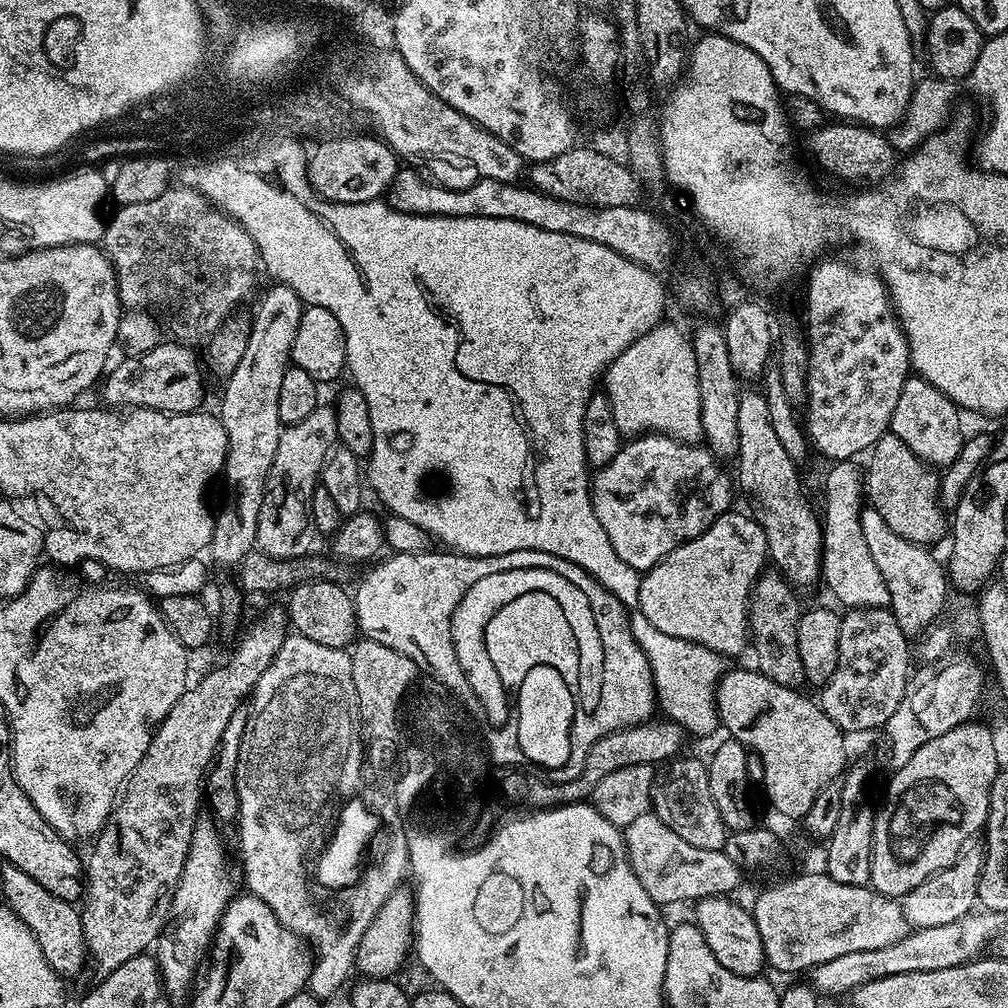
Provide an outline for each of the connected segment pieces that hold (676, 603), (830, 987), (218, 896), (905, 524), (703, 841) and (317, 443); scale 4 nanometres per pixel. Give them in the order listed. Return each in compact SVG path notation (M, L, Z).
M736 511L725 512L698 538L676 547L641 577L639 588L638 610L656 630L679 640L704 645L725 658L738 656L749 647L748 602L752 587L768 560L768 543L760 524L751 515Z
M973 910L944 926L909 931L894 946L883 947L882 950L858 950L854 954L842 954L842 958L834 958L830 962L822 962L811 969L810 980L817 993L829 992L832 996L840 996L843 992L844 995L850 994L866 982L874 982L892 974L950 970L959 964L969 964L970 961L983 957L984 947L987 944L989 947L1005 927L1004 920L1006 916L1002 912Z
M197 819L196 822L190 854L186 858L182 878L172 899L174 915L154 948L154 955L160 963L160 974L164 977L164 990L176 1002L180 999L183 1001L193 991L194 981L209 955L212 941L216 938L220 920L234 899L232 876L228 873L228 856L224 853L224 840L220 837L219 830L204 819Z
M891 430L885 432L882 438L878 438L878 442L874 442L868 458L866 496L867 499L872 499L869 500L871 505L882 514L890 530L894 530L894 534L902 534L902 538L910 542L925 546L933 546L932 544L938 543L943 536L945 539L946 512L940 503L941 473L933 465L927 464L918 454L914 454L914 450L910 450L910 446L906 446L906 442L902 442L902 438L895 436Z
M695 758L684 759L675 759L663 769L665 772L659 773L656 785L652 787L651 811L662 818L678 838L686 838L690 846L698 850L721 850L728 841L730 830L714 802L707 763Z
M321 406L302 418L302 422L281 427L278 438L278 450L274 450L274 462L270 466L268 481L264 487L262 506L258 510L258 530L256 531L256 548L273 556L276 560L296 560L300 556L309 555L318 541L318 533L312 524L310 505L314 490L320 484L320 471L328 461L328 453L337 443L336 410L332 406Z

